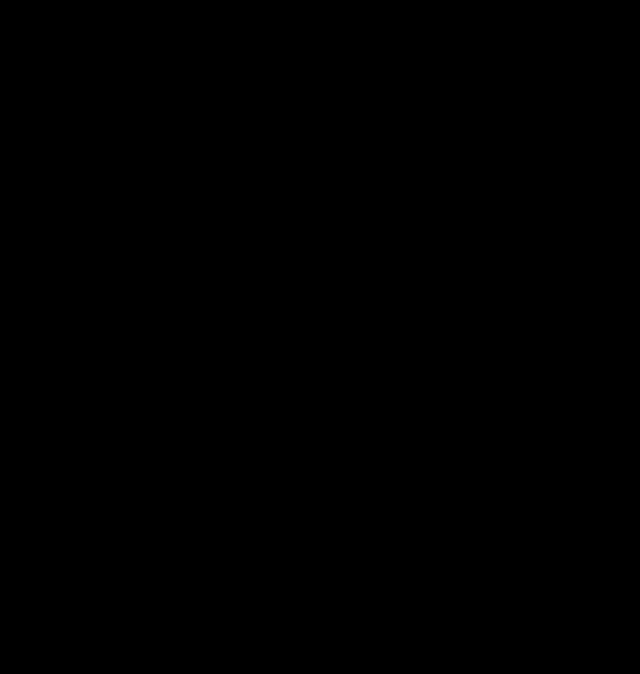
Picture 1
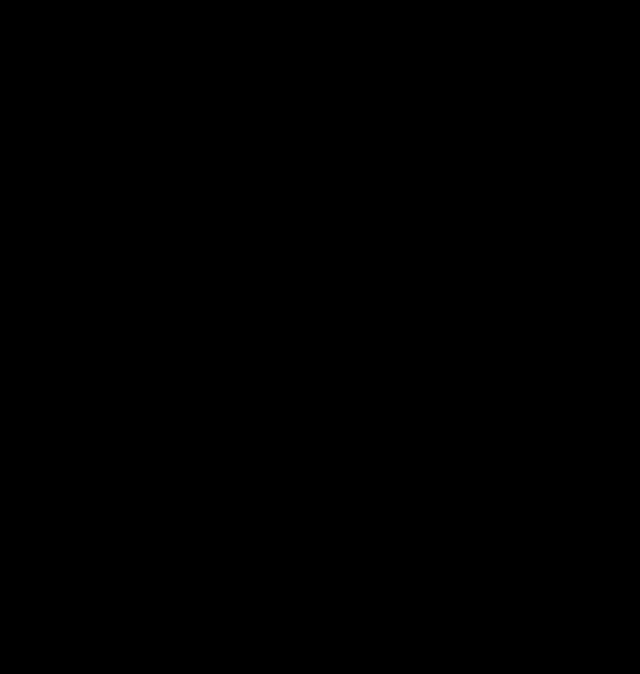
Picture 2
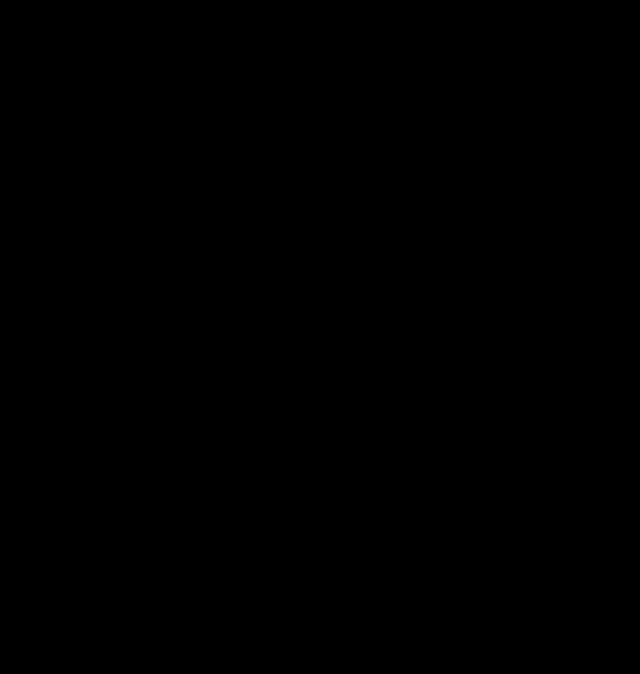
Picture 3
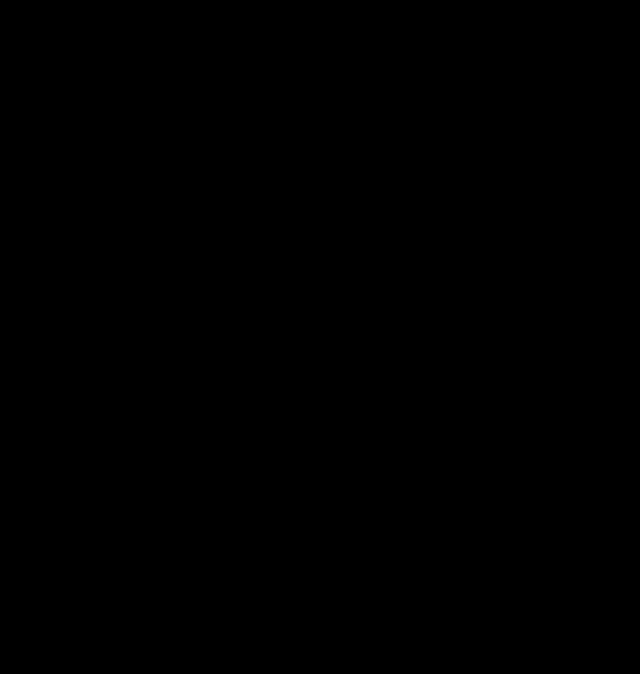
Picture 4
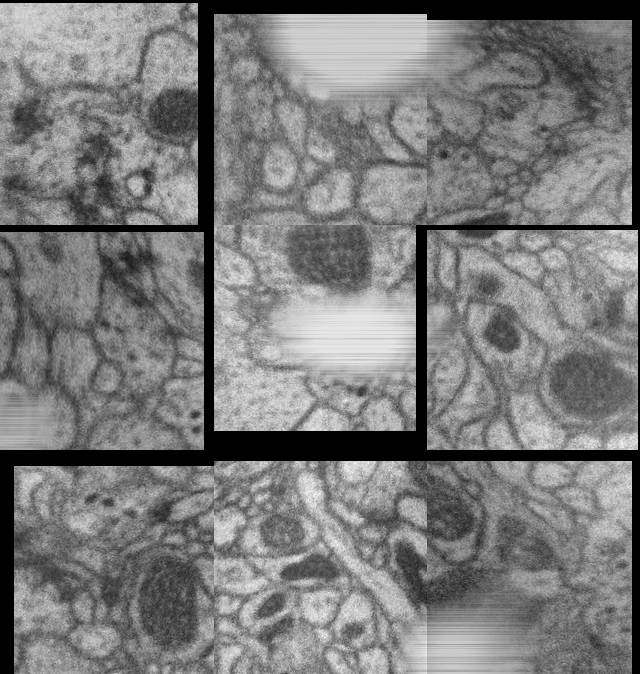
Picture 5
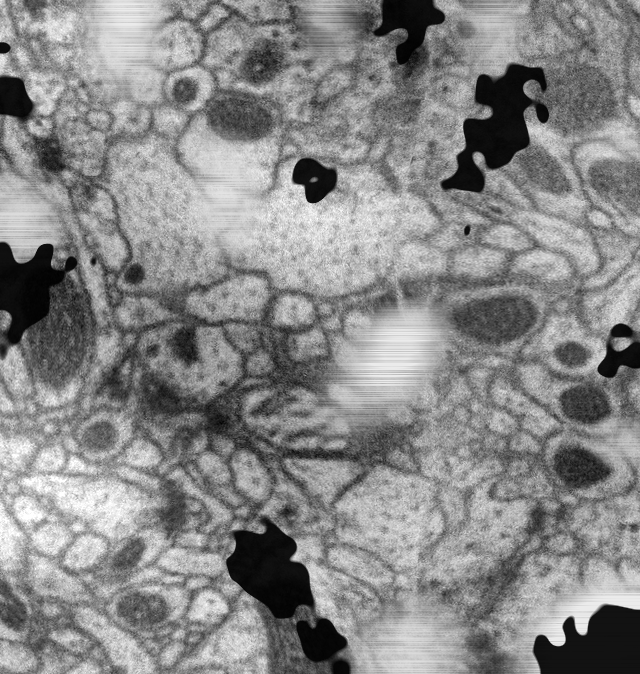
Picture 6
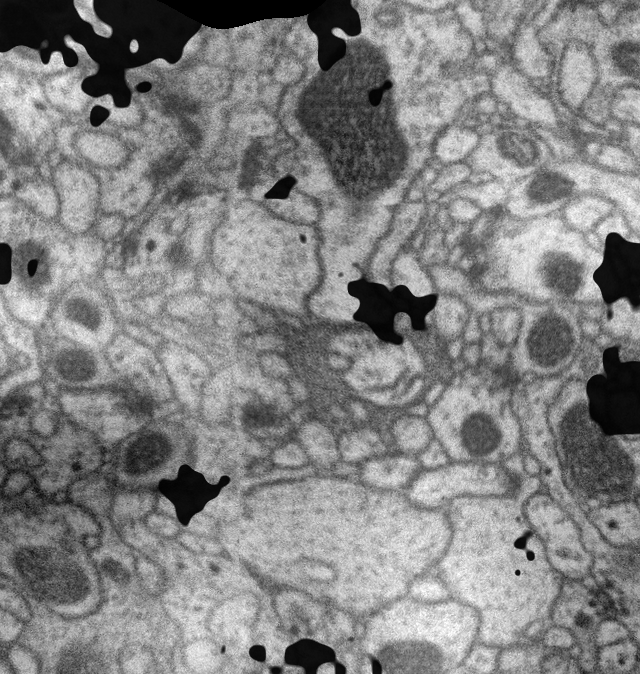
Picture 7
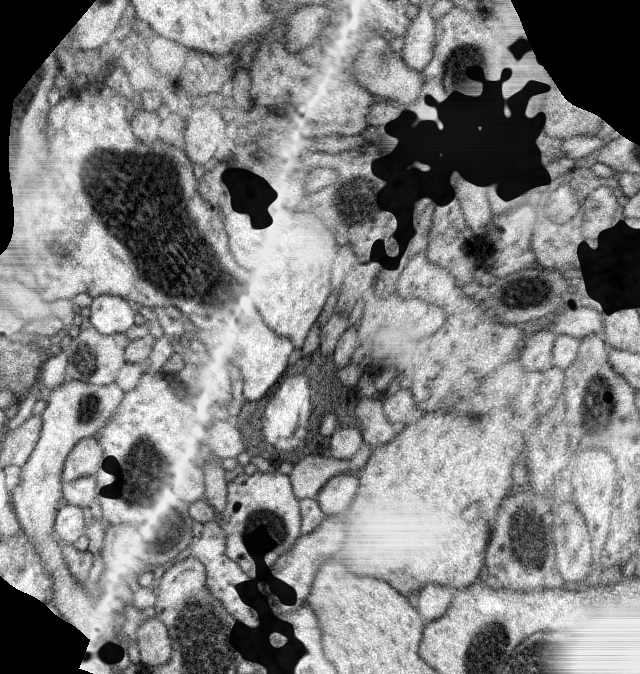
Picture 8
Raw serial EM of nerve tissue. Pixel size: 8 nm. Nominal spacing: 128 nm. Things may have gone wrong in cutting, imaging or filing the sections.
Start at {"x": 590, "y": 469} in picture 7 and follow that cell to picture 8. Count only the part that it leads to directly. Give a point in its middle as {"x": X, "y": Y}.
{"x": 206, "y": 647}

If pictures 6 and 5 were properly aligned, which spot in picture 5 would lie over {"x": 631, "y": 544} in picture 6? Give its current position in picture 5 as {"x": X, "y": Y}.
{"x": 437, "y": 168}

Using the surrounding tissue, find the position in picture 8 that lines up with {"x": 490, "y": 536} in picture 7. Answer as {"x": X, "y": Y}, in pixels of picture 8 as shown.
{"x": 349, "y": 606}

